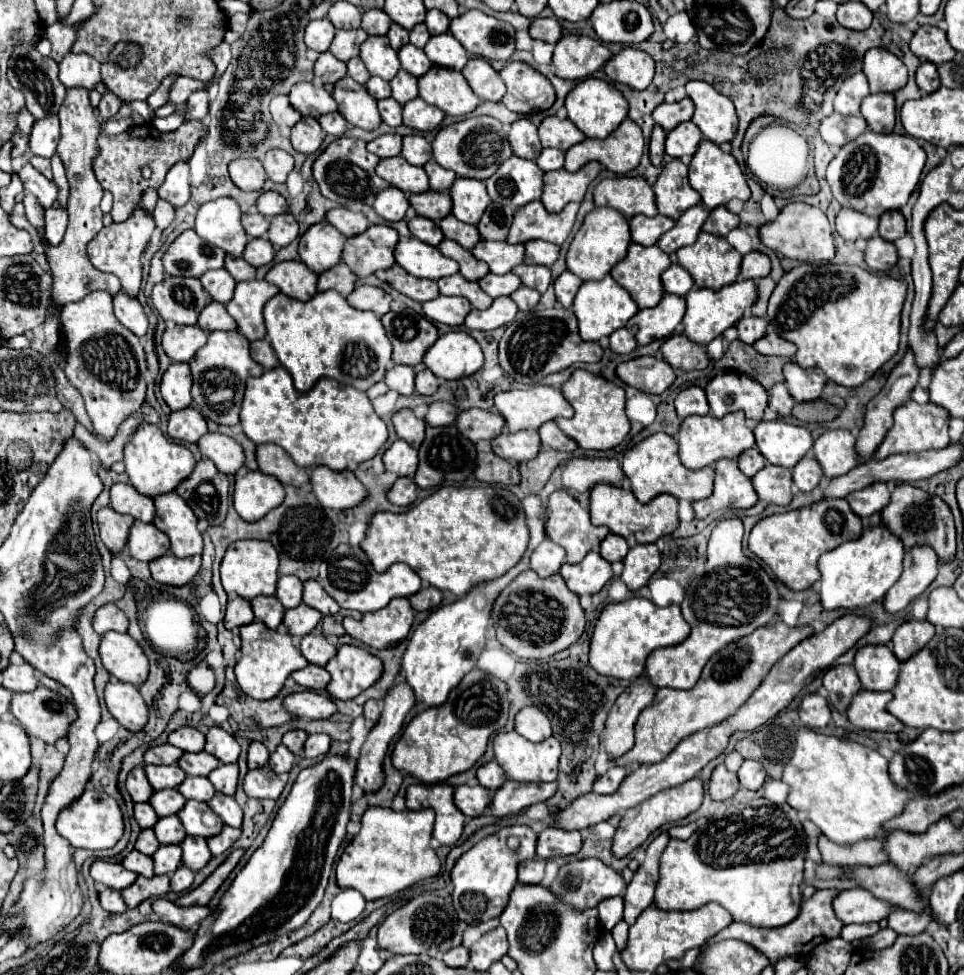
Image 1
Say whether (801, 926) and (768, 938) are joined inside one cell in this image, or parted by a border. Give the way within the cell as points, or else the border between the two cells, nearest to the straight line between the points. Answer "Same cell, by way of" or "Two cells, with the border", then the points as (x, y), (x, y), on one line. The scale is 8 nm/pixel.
Same cell, by way of (777, 941)

